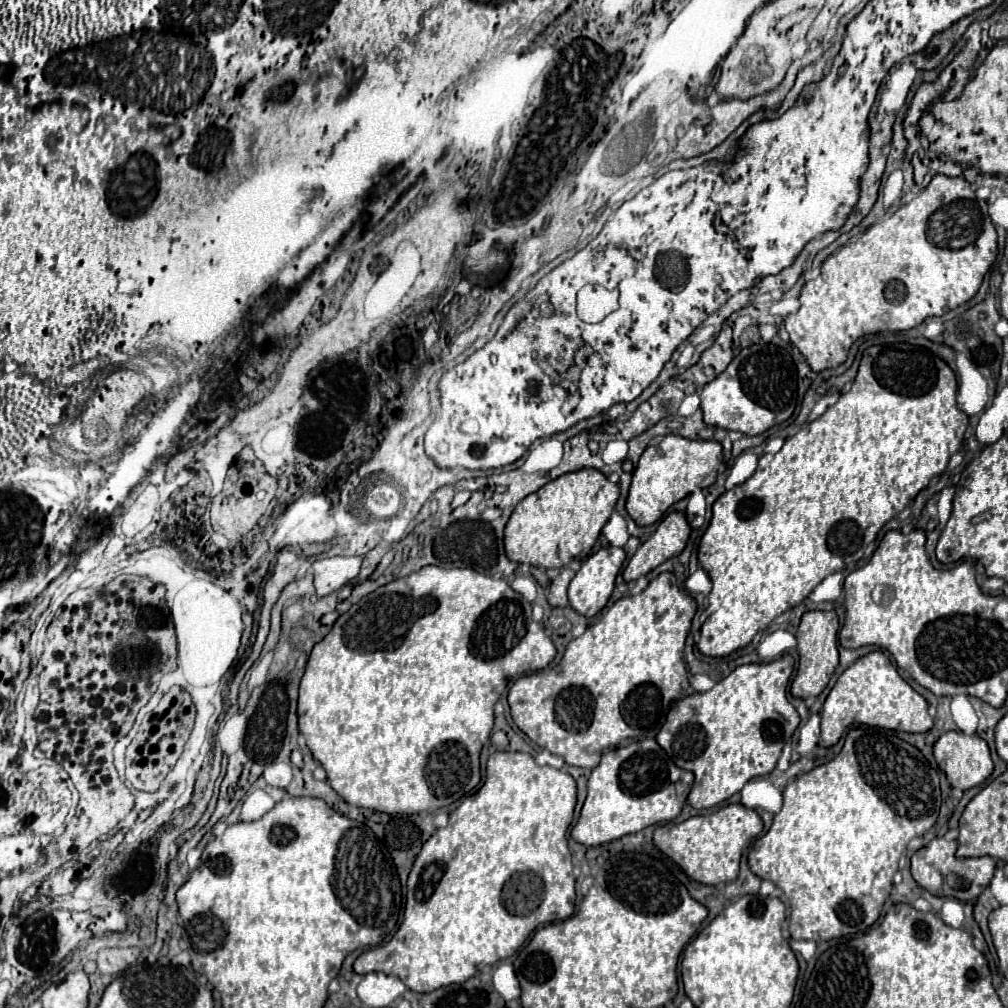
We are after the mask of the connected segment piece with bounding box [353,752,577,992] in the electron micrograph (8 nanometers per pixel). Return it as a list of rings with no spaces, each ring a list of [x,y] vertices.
[[[495,752],[495,754],[491,754],[489,760],[487,760],[487,780],[485,780],[485,784],[479,788],[479,792],[464,798],[459,808],[455,812],[451,812],[449,824],[445,828],[439,828],[425,842],[425,846],[421,848],[413,868],[411,868],[409,880],[407,880],[407,890],[409,892],[407,892],[405,918],[403,918],[403,924],[399,926],[397,934],[391,938],[391,942],[365,950],[353,964],[355,972],[357,974],[369,974],[369,972],[395,974],[413,992],[433,992],[433,990],[449,986],[449,984],[465,982],[473,976],[473,970],[479,970],[481,966],[495,964],[503,958],[513,956],[537,926],[569,918],[575,910],[575,876],[573,876],[571,852],[569,852],[569,846],[567,846],[567,828],[573,822],[575,804],[577,804],[577,784],[573,780],[573,776],[567,774],[565,770],[555,770],[551,766],[537,766],[533,756],[523,754],[523,752]]]

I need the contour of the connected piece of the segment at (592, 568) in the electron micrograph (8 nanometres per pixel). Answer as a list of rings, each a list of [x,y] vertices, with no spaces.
[[[607,546],[591,554],[569,584],[569,604],[583,616],[595,616],[609,600],[625,550]]]

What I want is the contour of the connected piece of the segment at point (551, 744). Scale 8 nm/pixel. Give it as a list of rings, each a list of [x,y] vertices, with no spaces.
[[[671,572],[659,574],[641,594],[623,596],[597,624],[589,626],[583,636],[569,642],[555,670],[549,668],[525,674],[513,682],[507,700],[515,724],[533,742],[561,756],[569,766],[591,770],[599,764],[603,752],[627,746],[629,742],[655,738],[665,724],[673,702],[693,694],[693,690],[689,690],[687,670],[683,664],[683,648],[695,610],[697,602],[691,594],[681,590],[679,580]]]

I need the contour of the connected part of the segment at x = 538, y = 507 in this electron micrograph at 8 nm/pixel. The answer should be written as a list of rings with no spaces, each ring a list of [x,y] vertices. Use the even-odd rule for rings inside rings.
[[[583,468],[577,472],[567,472],[551,482],[547,482],[541,490],[529,494],[523,498],[517,508],[513,510],[507,526],[505,526],[505,552],[509,560],[513,562],[527,562],[531,566],[539,568],[561,568],[571,564],[571,560],[579,558],[581,554],[589,554],[593,544],[597,542],[605,522],[609,520],[611,512],[615,510],[619,498],[619,486],[609,482],[609,478],[595,470],[595,468]]]

